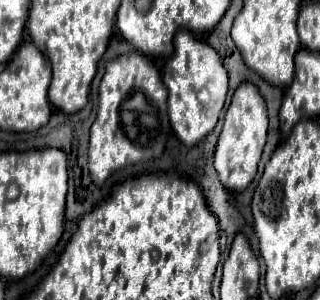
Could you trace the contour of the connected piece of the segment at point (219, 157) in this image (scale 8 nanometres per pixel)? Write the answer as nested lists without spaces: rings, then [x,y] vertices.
[[[243,82],[235,90],[235,96],[225,112],[223,130],[221,130],[221,136],[217,142],[217,150],[215,150],[215,168],[217,168],[221,184],[227,190],[243,192],[251,184],[251,180],[257,174],[257,166],[259,166],[259,160],[263,154],[265,140],[267,140],[265,100],[261,98],[261,94],[257,92],[257,88],[251,82]]]

